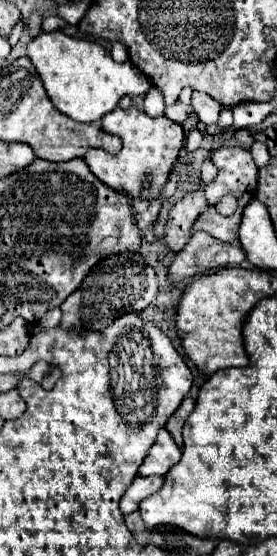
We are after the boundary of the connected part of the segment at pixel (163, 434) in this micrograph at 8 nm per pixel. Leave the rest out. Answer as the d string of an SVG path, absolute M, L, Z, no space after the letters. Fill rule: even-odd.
M160 428L160 434L156 438L156 442L152 444L148 456L144 458L142 466L140 466L140 474L142 476L164 476L178 460L180 460L182 452L176 446L176 442L172 440L172 436L168 434L166 428Z

